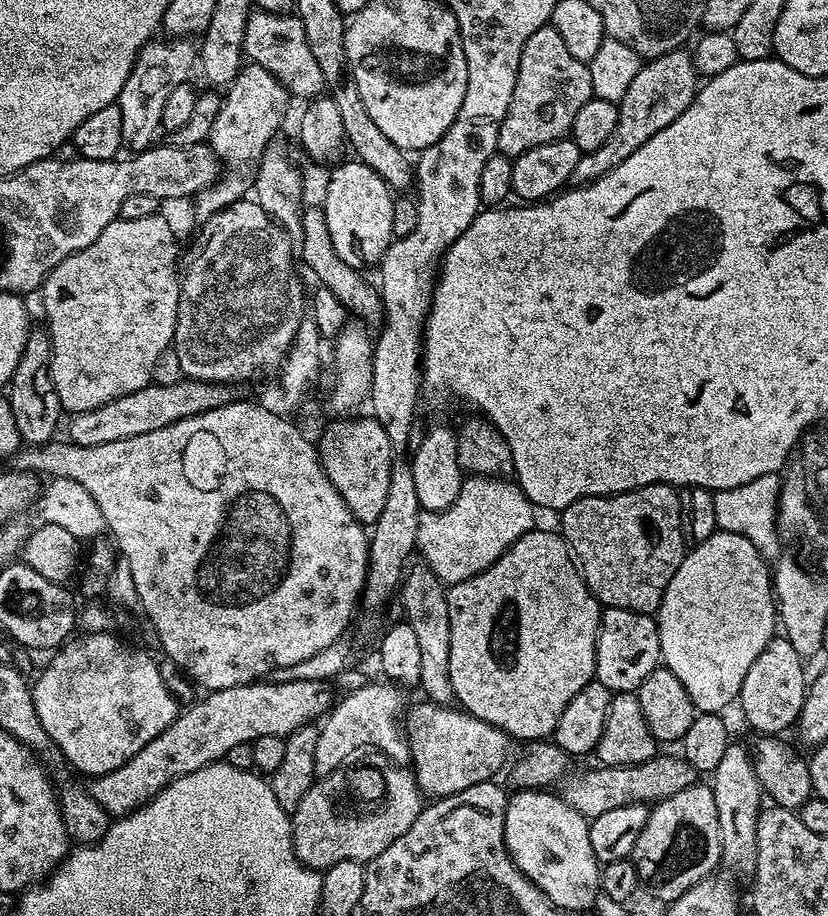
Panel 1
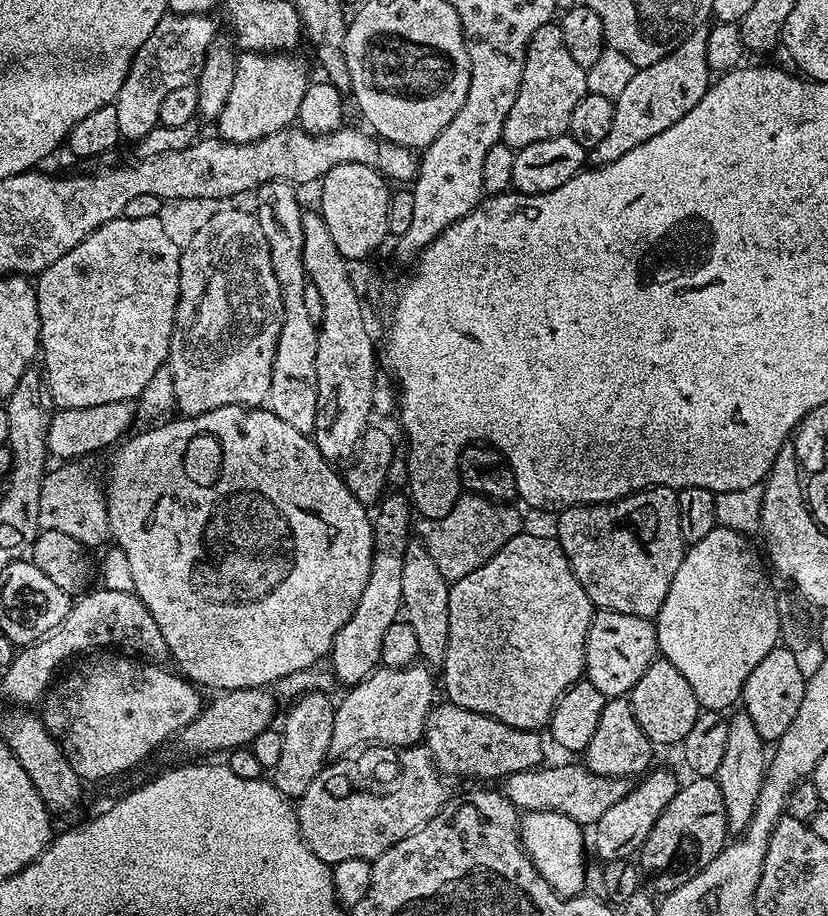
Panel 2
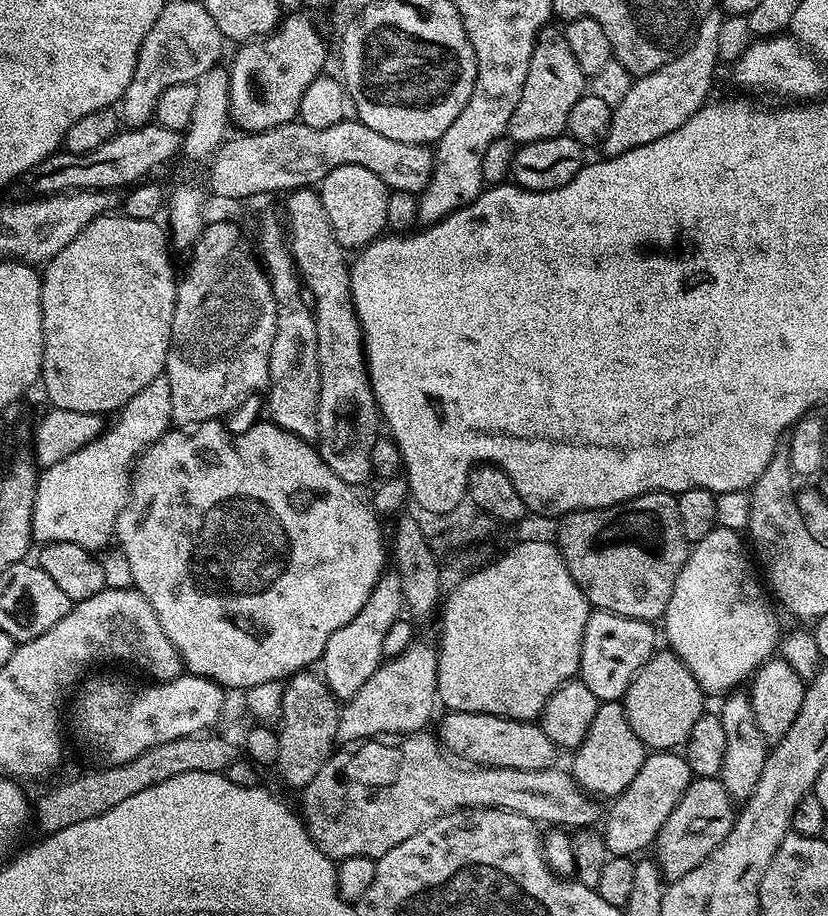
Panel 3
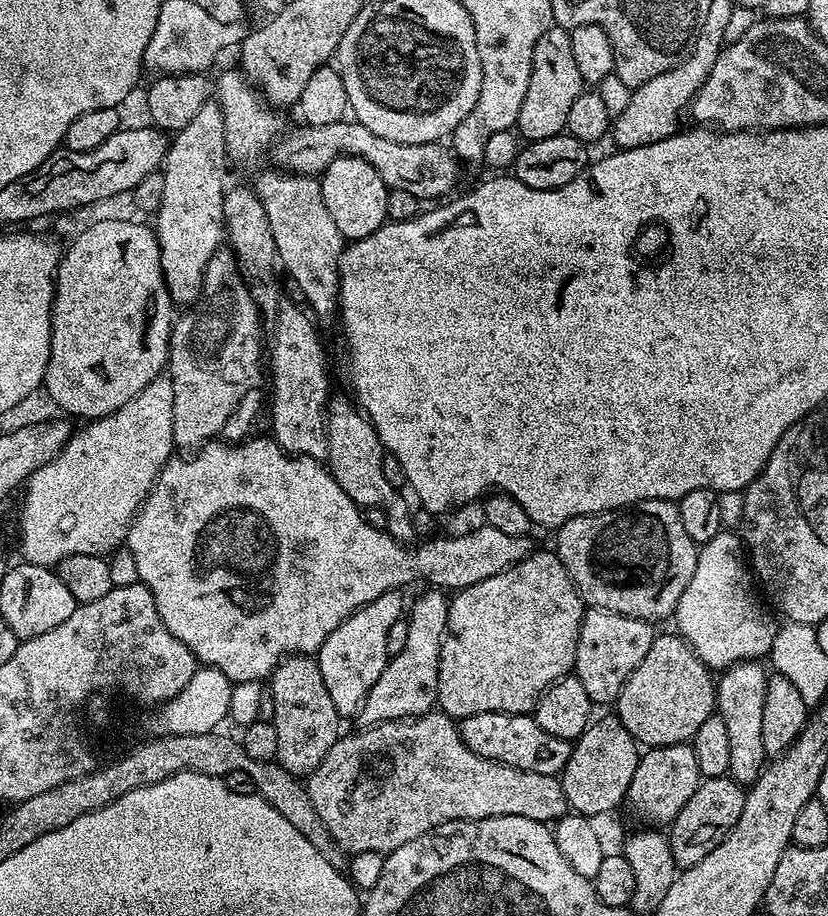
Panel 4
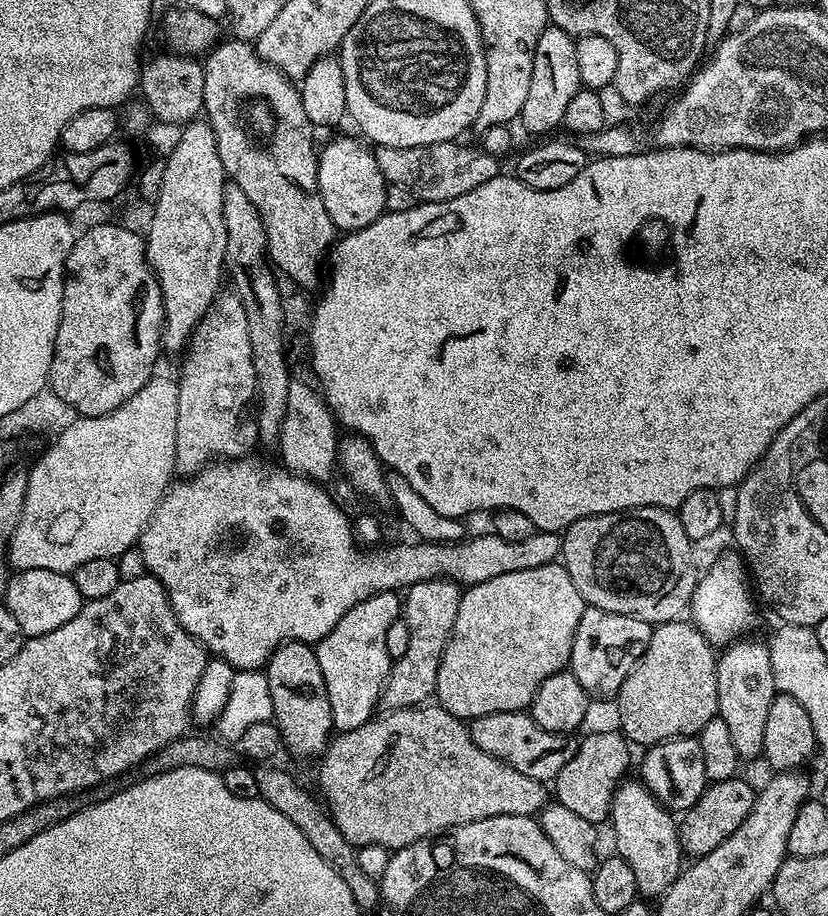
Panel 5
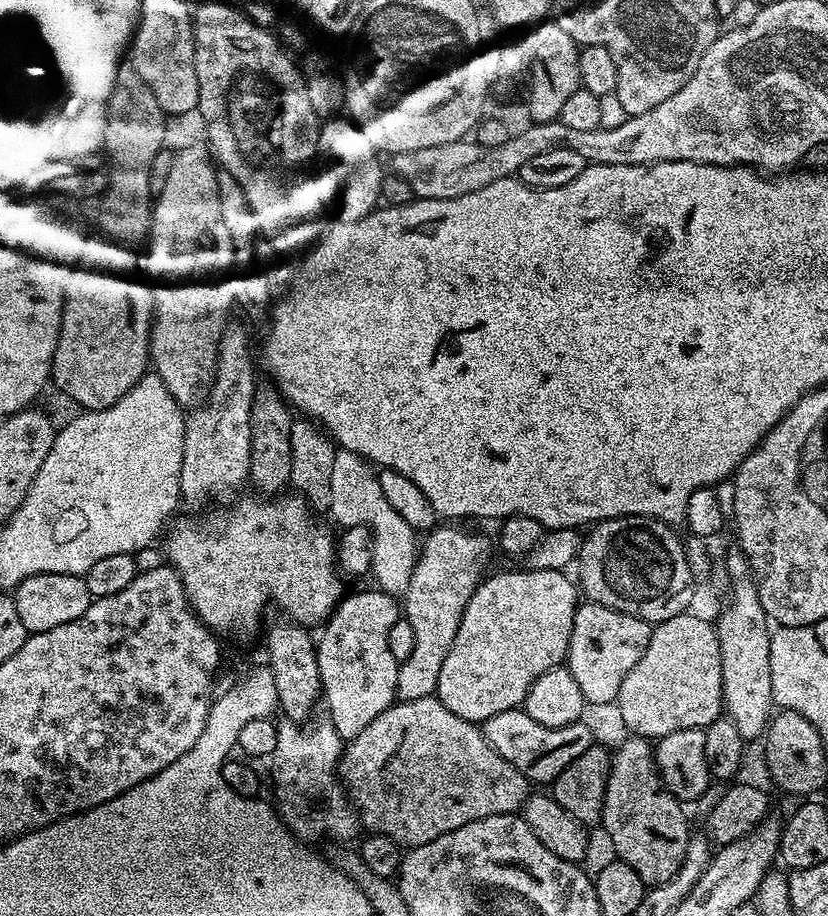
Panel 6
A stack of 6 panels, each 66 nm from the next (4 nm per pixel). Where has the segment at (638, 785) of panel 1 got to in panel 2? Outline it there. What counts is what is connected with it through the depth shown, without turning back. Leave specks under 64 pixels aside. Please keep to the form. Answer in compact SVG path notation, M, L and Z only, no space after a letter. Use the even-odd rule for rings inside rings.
M583 763L556 764L553 768L541 766L528 772L519 772L503 781L502 791L518 810L524 812L557 812L566 814L582 826L594 826L614 802L626 798L630 784L623 776L599 776Z

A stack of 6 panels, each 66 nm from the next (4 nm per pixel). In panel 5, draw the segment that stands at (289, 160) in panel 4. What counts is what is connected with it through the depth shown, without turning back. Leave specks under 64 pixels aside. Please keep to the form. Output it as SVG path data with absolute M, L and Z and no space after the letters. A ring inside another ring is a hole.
M448 141L446 143L430 143L426 146L414 147L377 147L374 155L380 173L388 184L406 186L423 203L449 201L460 197L470 190L477 189L490 178L499 175L499 159L485 152L482 148L472 148Z

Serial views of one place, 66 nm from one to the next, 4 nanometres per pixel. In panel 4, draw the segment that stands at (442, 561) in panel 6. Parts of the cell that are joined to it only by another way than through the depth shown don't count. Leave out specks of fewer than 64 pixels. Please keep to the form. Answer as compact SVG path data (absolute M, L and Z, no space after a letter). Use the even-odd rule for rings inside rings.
M431 590L432 592L424 592L416 601L411 601L410 607L406 612L406 619L408 621L408 629L406 630L406 646L402 646L402 650L398 650L398 654L389 659L388 664L382 670L382 674L378 674L378 682L374 682L374 686L370 686L370 694L366 694L364 705L360 707L358 713L358 720L361 720L361 725L371 726L374 724L385 724L391 720L407 720L417 716L423 716L424 713L433 711L437 707L440 698L440 651L444 645L444 638L448 634L448 605L450 603L449 597L443 591Z

